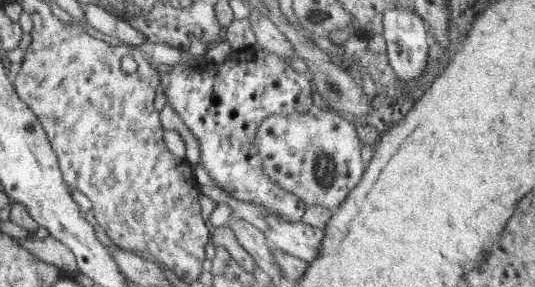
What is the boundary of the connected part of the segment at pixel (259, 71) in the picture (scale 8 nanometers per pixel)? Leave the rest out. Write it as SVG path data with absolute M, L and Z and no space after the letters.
M250 47L249 50L240 53L234 50L227 55L232 61L224 59L220 64L209 63L205 69L174 66L160 76L160 83L167 103L200 143L199 163L231 197L232 203L254 203L264 207L270 215L274 213L274 217L296 223L301 221L308 205L266 174L254 139L262 119L276 114L306 113L319 101L308 74L294 71L278 54L264 51L262 47Z

